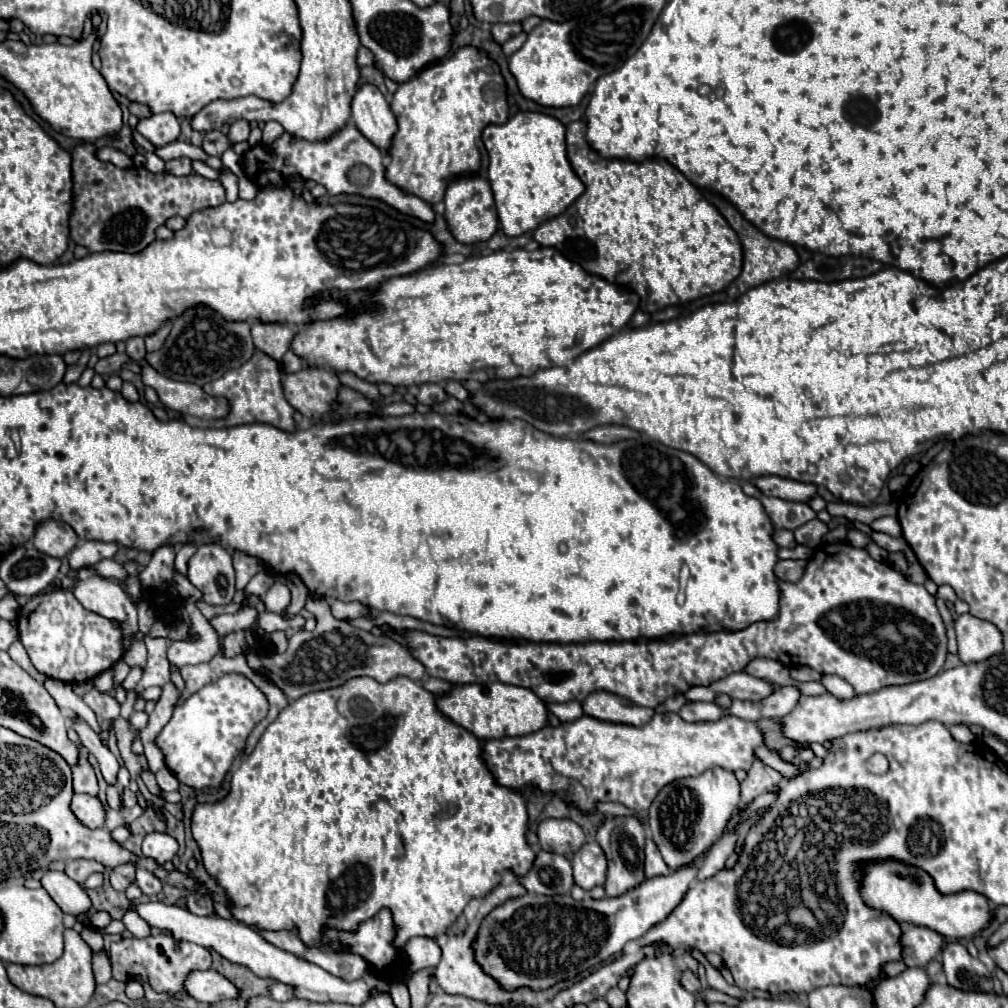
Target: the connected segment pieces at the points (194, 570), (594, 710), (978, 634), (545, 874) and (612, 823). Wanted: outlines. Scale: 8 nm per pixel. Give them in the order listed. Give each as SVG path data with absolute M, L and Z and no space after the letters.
M202 544L188 564L190 582L202 590L204 602L212 606L230 604L234 598L232 556L220 544Z
M592 692L590 696L586 696L582 706L584 706L584 714L588 716L606 722L632 724L632 726L642 726L654 716L652 708L642 708L628 702L614 702L612 692Z
M962 614L956 618L954 628L958 638L958 658L964 664L982 662L1002 652L1002 634L994 624Z
M540 852L530 872L518 878L518 882L532 894L544 894L544 896L570 894L574 886L572 862L560 854Z
M608 818L596 832L596 840L608 858L606 896L622 896L646 880L644 876L644 828L636 818Z

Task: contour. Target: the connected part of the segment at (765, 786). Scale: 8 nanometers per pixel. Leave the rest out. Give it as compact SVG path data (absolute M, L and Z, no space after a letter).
M754 760L752 768L748 770L746 780L740 784L740 788L742 788L742 802L752 802L758 794L774 788L780 780L782 780L782 776L776 770L772 770L770 766L766 766L760 760Z

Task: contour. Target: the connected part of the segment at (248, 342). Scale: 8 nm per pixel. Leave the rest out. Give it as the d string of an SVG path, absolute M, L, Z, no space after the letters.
M196 304L194 308L188 308L186 314L172 320L172 330L170 320L166 320L158 328L158 332L146 336L146 350L146 364L150 364L162 376L204 386L250 360L250 356L254 354L254 344L250 336L250 322L230 322L218 316L218 312L214 312L212 308L206 308L206 304Z

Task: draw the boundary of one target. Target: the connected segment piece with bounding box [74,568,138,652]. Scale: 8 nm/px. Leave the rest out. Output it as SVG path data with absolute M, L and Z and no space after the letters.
M82 568L78 570L78 580L74 584L74 596L86 610L120 626L124 652L134 644L134 636L138 632L136 606L130 602L120 584L94 574L90 568Z

